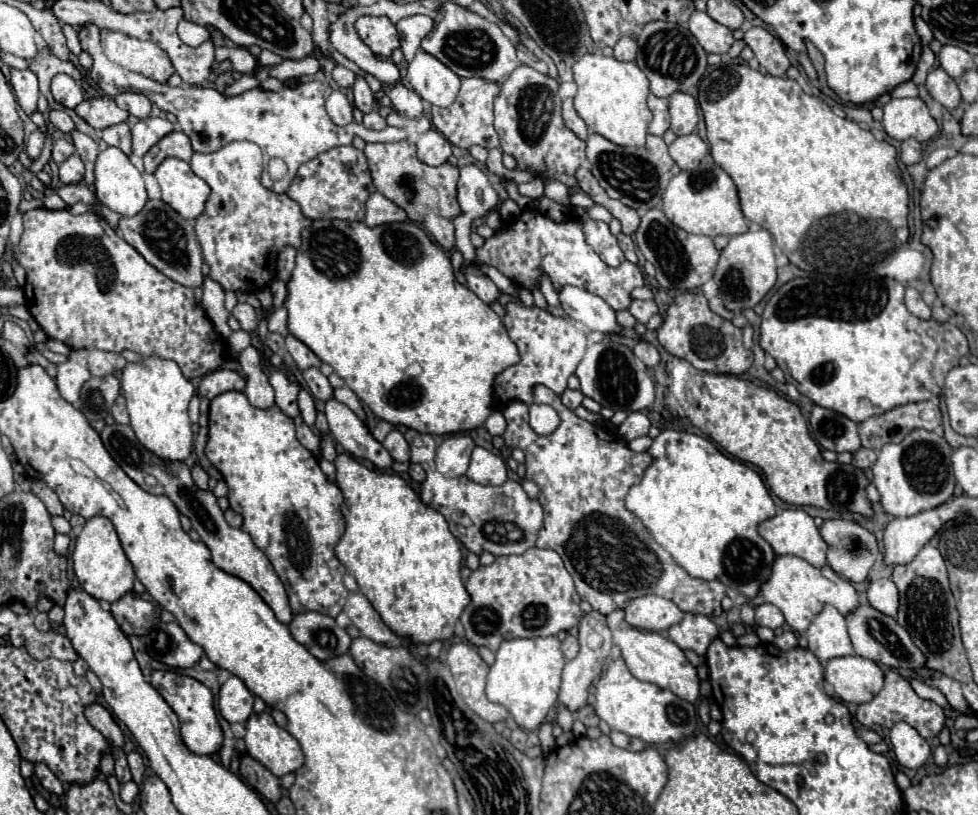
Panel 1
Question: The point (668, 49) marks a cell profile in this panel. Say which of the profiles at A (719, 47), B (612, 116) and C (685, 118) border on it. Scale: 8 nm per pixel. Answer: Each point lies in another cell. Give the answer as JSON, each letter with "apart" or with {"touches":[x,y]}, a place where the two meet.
{"A":{"touches":[696,39]},"B":{"touches":[644,74]},"C":{"touches":[681,91]}}

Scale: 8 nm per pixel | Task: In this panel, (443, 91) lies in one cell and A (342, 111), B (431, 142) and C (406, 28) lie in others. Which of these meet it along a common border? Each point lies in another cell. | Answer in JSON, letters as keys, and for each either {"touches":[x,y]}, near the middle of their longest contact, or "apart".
{"A":"apart","B":"apart","C":{"touches":[414,55]}}

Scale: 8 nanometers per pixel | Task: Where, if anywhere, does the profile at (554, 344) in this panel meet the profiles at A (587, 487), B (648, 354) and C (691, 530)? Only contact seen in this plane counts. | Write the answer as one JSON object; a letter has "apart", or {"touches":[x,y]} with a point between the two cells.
{"A":{"touches":[546,386]},"B":"apart","C":"apart"}

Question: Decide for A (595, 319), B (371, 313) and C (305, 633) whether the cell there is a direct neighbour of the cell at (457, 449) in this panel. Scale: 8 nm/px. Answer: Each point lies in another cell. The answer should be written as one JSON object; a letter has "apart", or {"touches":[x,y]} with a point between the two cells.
{"A":"apart","B":{"touches":[455,433]},"C":"apart"}

